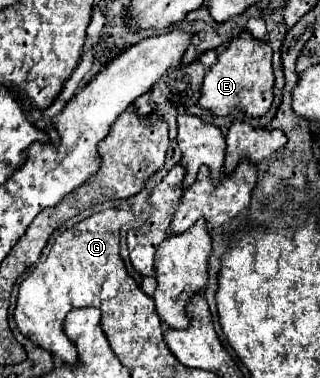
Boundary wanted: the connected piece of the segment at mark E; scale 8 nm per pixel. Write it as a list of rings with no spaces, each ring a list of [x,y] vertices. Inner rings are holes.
[[[247,30],[233,38],[225,52],[219,54],[217,64],[207,72],[197,106],[211,112],[213,116],[227,116],[233,110],[241,110],[247,116],[265,116],[273,104],[273,70],[271,70],[271,48],[259,44]]]

